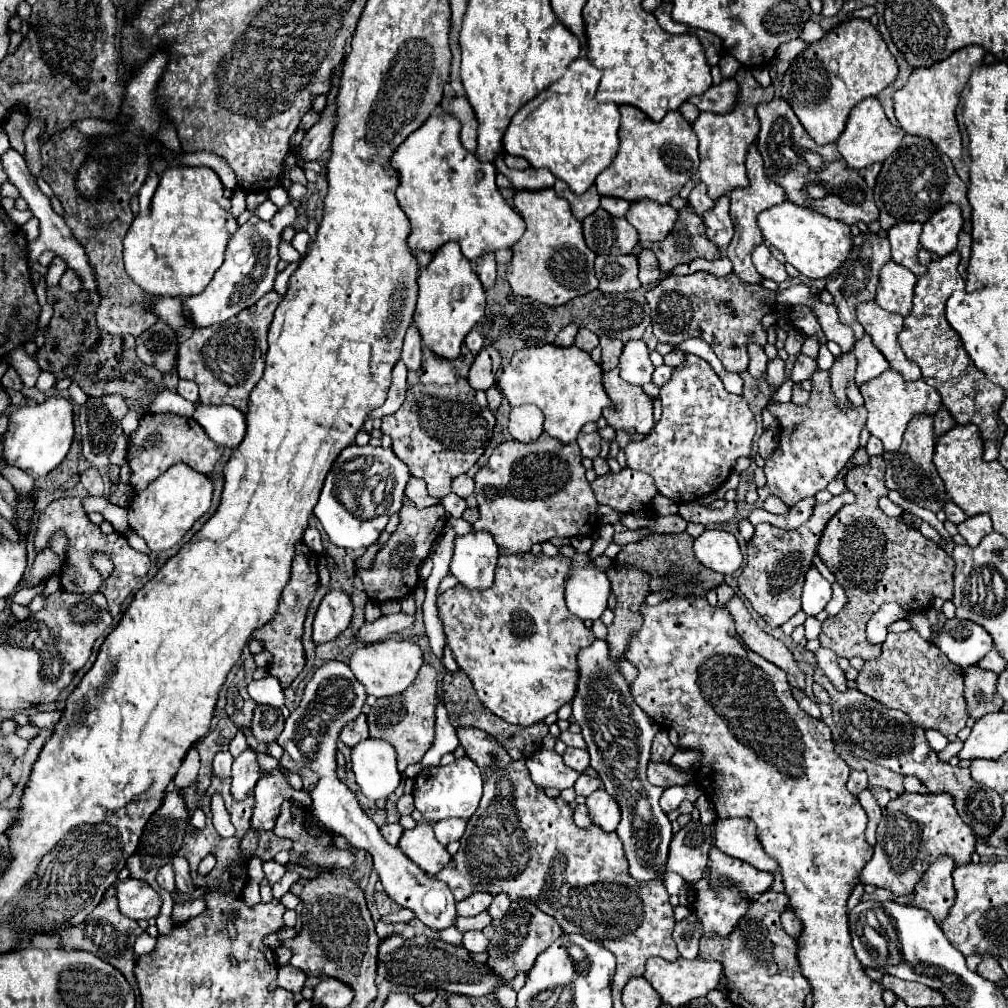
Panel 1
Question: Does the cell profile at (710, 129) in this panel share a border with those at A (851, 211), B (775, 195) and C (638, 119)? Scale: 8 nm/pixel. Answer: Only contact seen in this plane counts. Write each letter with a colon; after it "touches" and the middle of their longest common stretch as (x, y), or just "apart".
A: touches (757, 116)
B: touches (745, 171)
C: touches (697, 147)

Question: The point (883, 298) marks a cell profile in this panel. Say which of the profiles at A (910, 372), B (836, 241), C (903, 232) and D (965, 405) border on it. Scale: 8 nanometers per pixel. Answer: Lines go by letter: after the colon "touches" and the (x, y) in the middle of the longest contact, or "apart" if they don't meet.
A: touches (888, 310)
B: apart
C: touches (906, 267)
D: touches (912, 298)

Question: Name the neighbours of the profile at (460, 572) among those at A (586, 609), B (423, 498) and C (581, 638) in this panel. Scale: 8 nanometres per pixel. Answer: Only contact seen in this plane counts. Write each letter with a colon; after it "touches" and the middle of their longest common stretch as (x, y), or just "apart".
A: apart
B: apart
C: touches (483, 588)

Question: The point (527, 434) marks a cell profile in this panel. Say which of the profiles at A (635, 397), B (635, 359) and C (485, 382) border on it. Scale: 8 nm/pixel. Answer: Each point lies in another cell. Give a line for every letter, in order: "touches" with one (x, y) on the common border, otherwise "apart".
A: apart
B: apart
C: apart

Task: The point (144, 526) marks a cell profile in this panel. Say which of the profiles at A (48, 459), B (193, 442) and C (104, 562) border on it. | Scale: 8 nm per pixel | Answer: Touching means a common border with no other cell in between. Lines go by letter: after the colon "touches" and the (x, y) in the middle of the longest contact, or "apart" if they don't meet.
A: apart
B: touches (168, 468)
C: apart

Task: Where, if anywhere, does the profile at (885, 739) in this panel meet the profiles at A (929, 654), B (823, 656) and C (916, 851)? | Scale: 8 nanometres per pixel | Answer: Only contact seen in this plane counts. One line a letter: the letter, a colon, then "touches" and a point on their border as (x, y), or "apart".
A: touches (893, 708)
B: touches (829, 679)
C: touches (957, 812)

